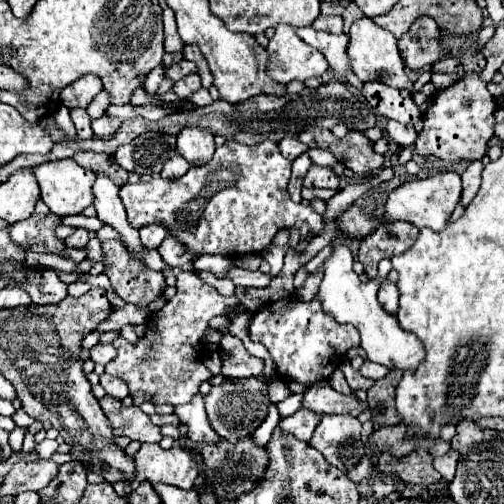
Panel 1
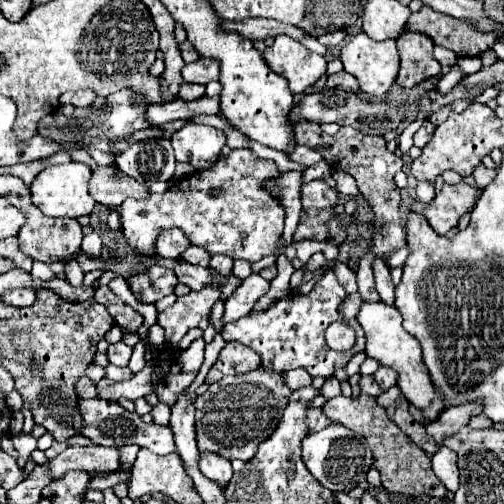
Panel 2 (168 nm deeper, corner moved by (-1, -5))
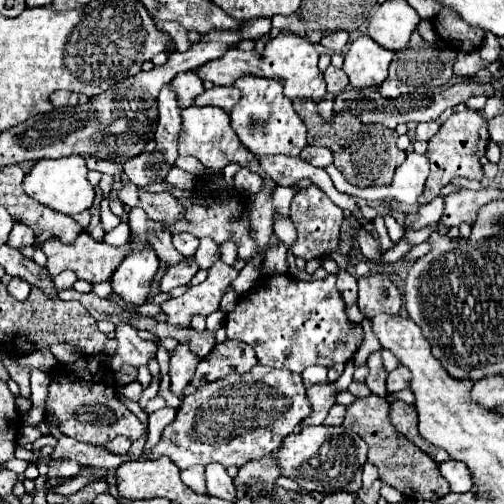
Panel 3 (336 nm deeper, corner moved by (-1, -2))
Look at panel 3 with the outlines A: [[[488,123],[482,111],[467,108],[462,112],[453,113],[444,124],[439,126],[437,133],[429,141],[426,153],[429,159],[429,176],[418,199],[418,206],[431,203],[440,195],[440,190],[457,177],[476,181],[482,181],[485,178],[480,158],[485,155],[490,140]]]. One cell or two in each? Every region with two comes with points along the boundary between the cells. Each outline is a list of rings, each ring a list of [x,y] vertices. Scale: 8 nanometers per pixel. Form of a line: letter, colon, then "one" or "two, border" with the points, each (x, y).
A: one

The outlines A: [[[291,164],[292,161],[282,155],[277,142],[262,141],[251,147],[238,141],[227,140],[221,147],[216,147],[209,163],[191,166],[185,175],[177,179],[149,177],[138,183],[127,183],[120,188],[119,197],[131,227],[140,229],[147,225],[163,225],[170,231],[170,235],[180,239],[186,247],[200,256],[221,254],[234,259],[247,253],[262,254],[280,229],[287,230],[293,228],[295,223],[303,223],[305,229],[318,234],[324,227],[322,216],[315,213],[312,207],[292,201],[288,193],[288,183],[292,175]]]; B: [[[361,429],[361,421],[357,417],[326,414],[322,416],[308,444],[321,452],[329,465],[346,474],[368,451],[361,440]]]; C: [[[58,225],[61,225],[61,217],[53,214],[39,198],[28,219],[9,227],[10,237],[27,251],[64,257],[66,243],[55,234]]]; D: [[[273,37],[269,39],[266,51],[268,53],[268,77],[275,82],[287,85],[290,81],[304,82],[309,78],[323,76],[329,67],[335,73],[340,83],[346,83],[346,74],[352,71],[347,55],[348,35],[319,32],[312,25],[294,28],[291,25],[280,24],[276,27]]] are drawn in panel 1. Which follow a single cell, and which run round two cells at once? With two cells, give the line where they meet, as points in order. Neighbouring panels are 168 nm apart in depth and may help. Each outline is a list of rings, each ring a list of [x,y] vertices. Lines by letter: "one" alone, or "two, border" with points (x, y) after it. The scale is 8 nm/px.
A: one
B: one
C: one
D: two, border (296, 28), (296, 33), (307, 43), (319, 50), (330, 66)

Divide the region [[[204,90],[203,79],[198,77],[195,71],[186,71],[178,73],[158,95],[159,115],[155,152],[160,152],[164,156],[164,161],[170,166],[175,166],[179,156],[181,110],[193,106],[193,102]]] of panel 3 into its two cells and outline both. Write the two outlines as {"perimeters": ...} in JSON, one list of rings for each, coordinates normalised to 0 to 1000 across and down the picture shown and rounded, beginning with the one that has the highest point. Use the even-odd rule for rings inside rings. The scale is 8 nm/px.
{"perimeters":[[[[369,141],[353,145],[341,161],[337,161],[337,179],[345,181],[353,214],[359,218],[383,210],[393,188],[407,179],[403,157],[393,153],[387,141]]],[[[327,169],[312,194],[313,250],[308,266],[308,302],[325,310],[325,319],[347,329],[353,315],[355,264],[359,260],[359,216],[337,169]]]]}

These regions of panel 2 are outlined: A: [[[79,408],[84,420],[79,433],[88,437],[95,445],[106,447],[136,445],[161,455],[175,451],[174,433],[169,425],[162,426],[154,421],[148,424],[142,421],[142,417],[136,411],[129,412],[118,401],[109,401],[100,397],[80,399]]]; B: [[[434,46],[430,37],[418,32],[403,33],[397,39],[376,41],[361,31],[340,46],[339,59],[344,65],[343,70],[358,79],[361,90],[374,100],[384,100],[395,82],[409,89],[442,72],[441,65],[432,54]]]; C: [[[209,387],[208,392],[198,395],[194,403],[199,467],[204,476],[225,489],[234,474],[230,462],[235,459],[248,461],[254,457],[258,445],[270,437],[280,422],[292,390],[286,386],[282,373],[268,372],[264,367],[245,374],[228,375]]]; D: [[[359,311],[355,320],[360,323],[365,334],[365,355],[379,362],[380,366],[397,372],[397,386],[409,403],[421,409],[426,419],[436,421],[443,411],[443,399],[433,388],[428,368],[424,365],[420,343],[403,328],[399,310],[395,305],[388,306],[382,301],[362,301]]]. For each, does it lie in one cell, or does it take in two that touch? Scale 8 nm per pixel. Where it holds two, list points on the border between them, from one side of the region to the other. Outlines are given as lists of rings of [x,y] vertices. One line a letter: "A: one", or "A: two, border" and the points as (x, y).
A: one
B: two, border (397, 39), (395, 42), (399, 58), (397, 81)
C: two, border (199, 451), (213, 451), (231, 460)
D: one

